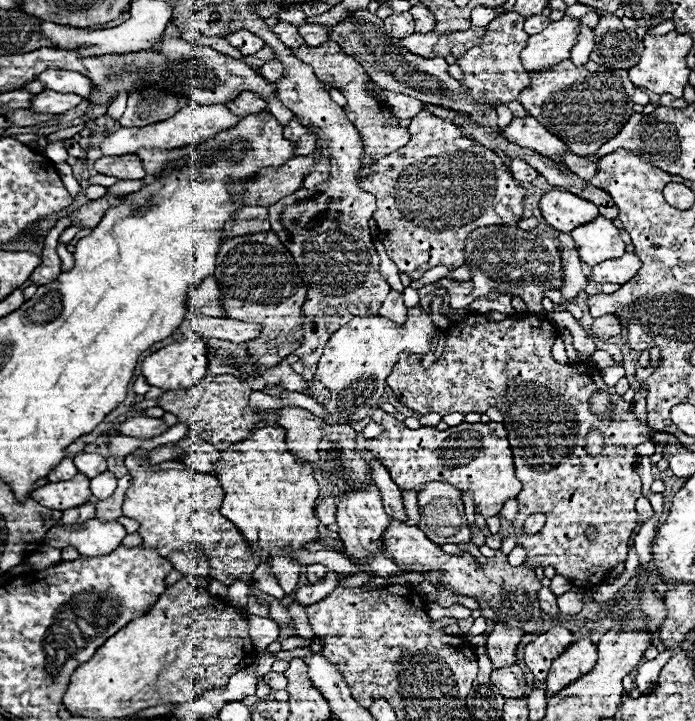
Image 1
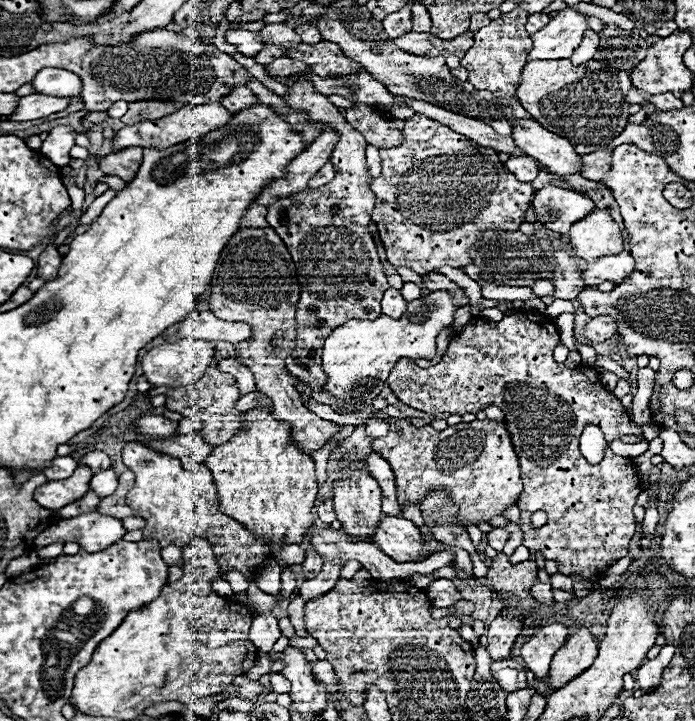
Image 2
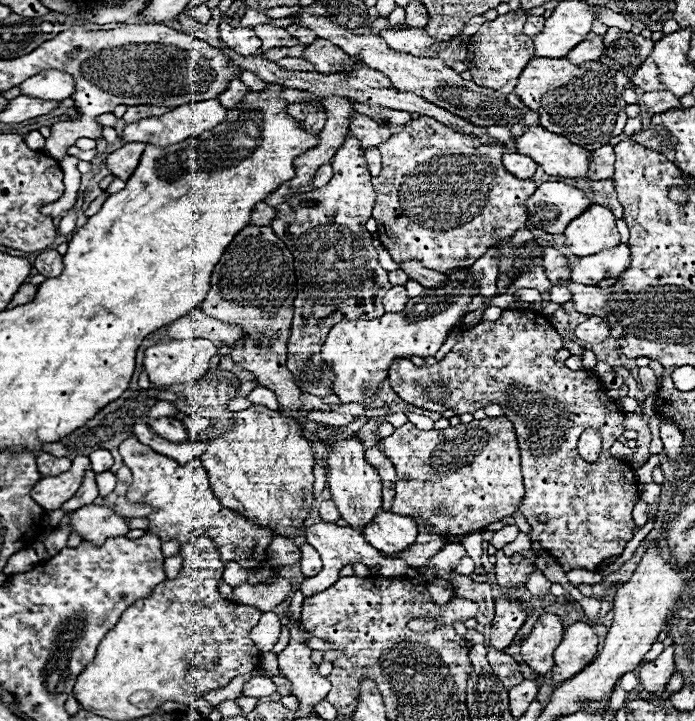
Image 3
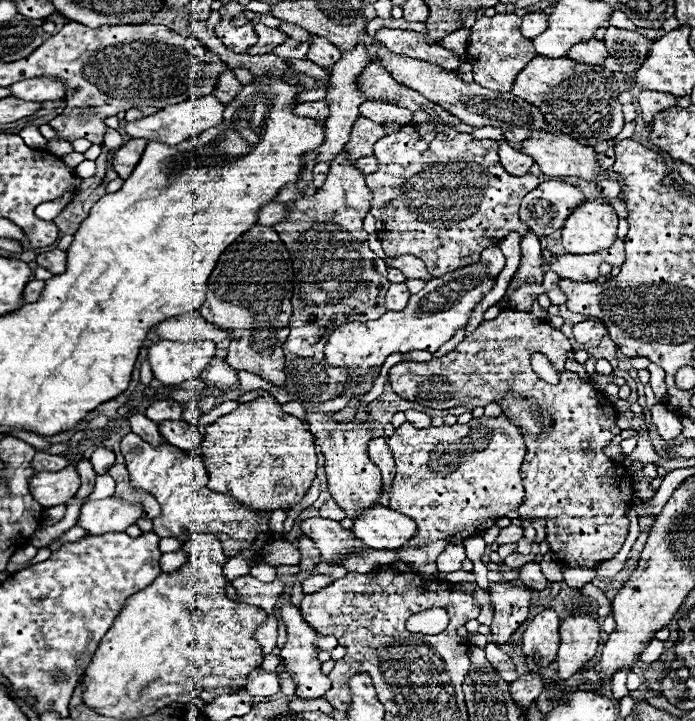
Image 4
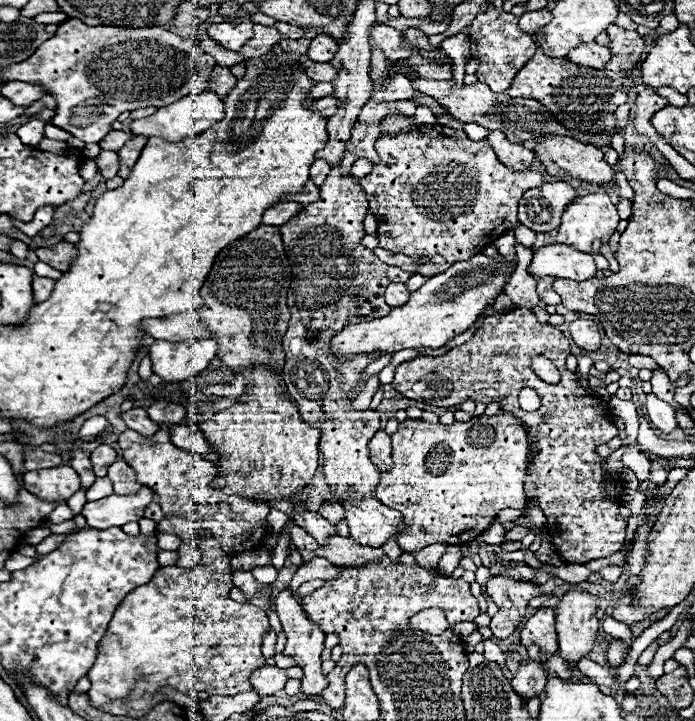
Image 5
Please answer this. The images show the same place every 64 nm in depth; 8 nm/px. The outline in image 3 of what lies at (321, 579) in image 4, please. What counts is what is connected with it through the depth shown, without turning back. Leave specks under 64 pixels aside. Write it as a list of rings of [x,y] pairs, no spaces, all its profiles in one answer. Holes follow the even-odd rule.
[[[318,522],[318,524],[312,524],[306,528],[306,540],[308,544],[312,544],[318,553],[320,554],[323,567],[320,570],[318,576],[314,578],[306,578],[302,584],[300,584],[300,590],[304,596],[314,596],[326,588],[330,588],[336,580],[339,579],[339,571],[342,567],[350,564],[350,562],[362,562],[366,564],[372,574],[378,574],[382,578],[400,578],[400,576],[408,576],[408,570],[412,566],[408,566],[408,562],[400,560],[400,558],[386,558],[382,556],[380,550],[376,550],[374,546],[370,546],[362,534],[358,534],[356,530],[352,528],[342,528],[342,526],[336,526],[336,524],[330,524],[330,522]]]

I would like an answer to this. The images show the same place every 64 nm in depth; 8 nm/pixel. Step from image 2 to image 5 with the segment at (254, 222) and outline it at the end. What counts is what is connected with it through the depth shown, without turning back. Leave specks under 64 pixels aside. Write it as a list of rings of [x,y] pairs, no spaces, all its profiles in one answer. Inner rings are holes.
[[[278,202],[278,204],[270,206],[264,212],[262,224],[266,224],[266,226],[282,226],[282,222],[288,222],[294,214],[298,214],[300,208],[302,208],[302,204],[296,204],[296,202]]]

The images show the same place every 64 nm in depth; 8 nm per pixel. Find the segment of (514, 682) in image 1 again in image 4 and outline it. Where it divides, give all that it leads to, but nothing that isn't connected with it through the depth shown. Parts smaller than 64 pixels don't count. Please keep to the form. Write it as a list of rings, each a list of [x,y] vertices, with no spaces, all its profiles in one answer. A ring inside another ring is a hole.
[[[488,644],[486,646],[486,658],[505,682],[510,684],[519,678],[512,658],[504,650],[500,650],[498,644]]]

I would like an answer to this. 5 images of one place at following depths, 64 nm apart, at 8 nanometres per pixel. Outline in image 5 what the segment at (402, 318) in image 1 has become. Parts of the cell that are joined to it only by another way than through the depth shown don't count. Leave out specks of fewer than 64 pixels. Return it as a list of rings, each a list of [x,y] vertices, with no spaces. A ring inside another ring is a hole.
[[[392,282],[388,288],[386,288],[386,302],[388,306],[396,308],[396,306],[404,306],[410,298],[410,292],[406,288],[406,284],[402,282]]]

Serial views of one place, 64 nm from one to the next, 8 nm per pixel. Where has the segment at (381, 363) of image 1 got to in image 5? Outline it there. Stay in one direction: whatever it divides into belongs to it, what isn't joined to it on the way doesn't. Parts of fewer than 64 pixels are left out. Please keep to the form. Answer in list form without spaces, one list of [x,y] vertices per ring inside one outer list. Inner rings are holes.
[[[478,254],[466,262],[456,262],[454,266],[450,266],[450,270],[428,278],[420,290],[412,292],[406,306],[394,308],[382,318],[350,324],[340,330],[332,338],[330,352],[338,360],[352,360],[358,354],[370,354],[376,350],[380,352],[380,356],[418,346],[436,350],[474,324],[476,316],[486,310],[488,300],[504,292],[506,284],[510,282],[510,274],[506,272],[512,270],[514,268],[510,268],[506,260],[498,262],[484,254]]]

